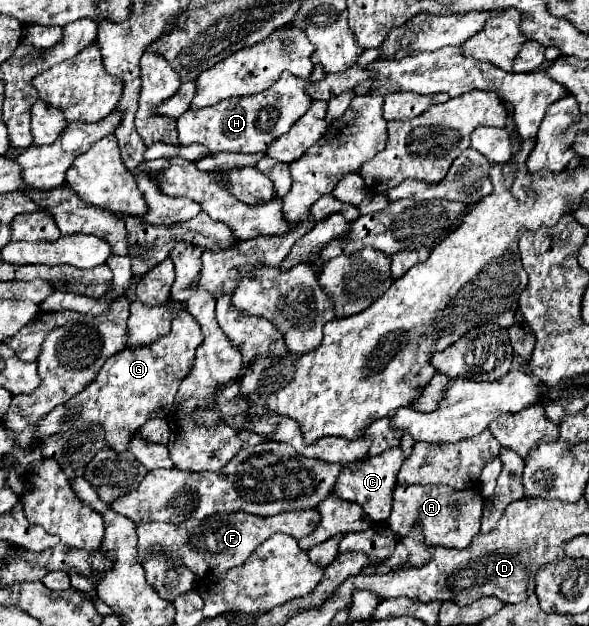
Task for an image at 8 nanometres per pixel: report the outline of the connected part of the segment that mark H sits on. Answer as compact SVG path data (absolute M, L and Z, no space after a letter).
M317 67L313 69L309 81L293 77L291 73L283 73L283 77L277 83L273 83L273 87L253 97L239 97L239 99L235 97L205 109L187 111L177 119L179 141L181 145L193 145L193 143L205 145L211 153L219 153L219 151L265 153L277 137L285 135L291 129L291 125L307 113L311 105L311 97L305 93L305 87L309 83L319 81L323 75L325 73Z

